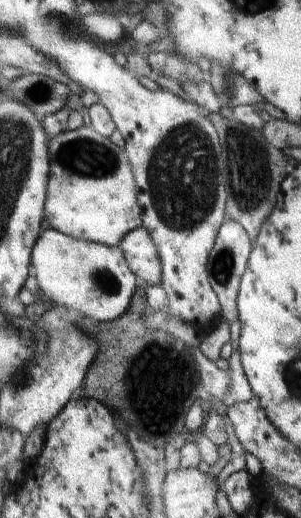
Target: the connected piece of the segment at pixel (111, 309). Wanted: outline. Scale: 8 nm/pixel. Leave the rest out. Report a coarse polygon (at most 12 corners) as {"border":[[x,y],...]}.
{"border":[[51,228],[31,259],[40,289],[94,322],[138,284],[119,246]]}

